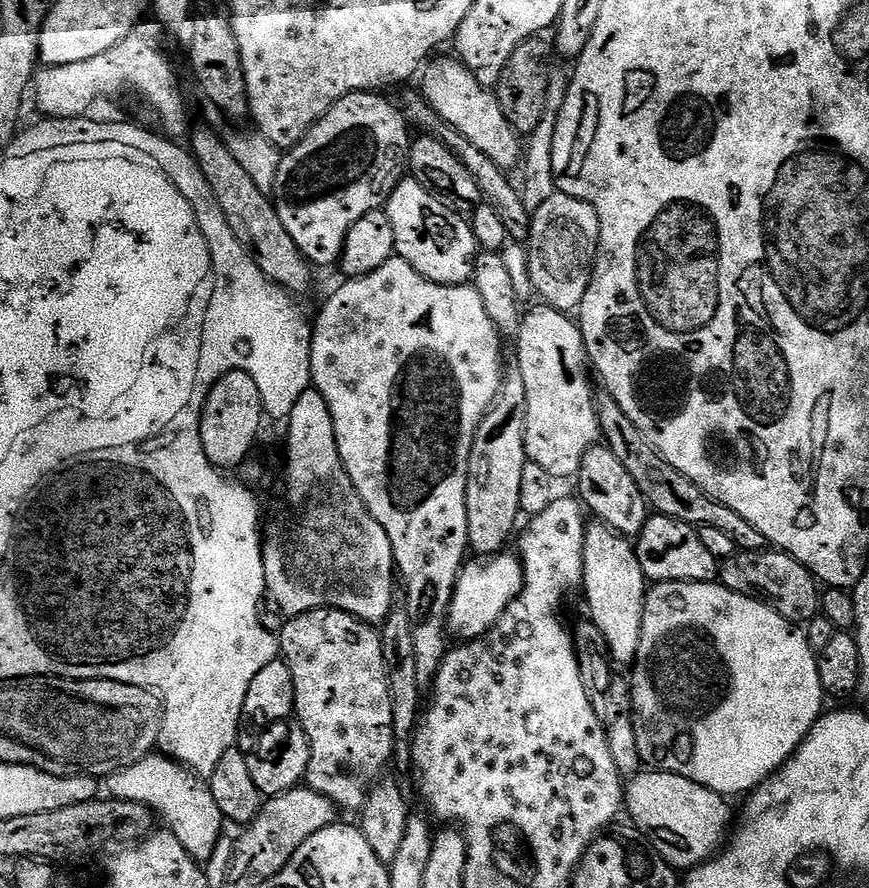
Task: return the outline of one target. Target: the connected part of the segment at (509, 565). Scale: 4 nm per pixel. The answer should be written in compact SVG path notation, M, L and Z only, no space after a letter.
M499 553L484 560L467 561L456 581L451 609L446 613L449 632L467 642L486 633L498 621L506 606L519 595L523 585L523 565L513 553Z

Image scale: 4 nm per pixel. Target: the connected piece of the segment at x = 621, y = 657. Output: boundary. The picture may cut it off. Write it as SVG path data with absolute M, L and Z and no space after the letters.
M602 522L586 529L583 554L583 589L590 608L589 616L604 636L611 661L631 665L635 661L640 641L641 618L644 616L644 597L648 580L638 562L633 545Z

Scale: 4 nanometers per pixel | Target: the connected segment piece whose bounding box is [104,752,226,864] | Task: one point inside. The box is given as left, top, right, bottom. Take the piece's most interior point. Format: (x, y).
(167, 787)

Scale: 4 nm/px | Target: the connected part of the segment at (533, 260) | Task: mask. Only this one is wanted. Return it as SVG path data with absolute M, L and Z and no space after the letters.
M529 227L526 241L528 279L541 296L539 299L565 314L579 309L581 296L592 283L599 247L600 240L592 240L584 228L560 228L560 232L544 232L544 236L536 236L535 230Z

